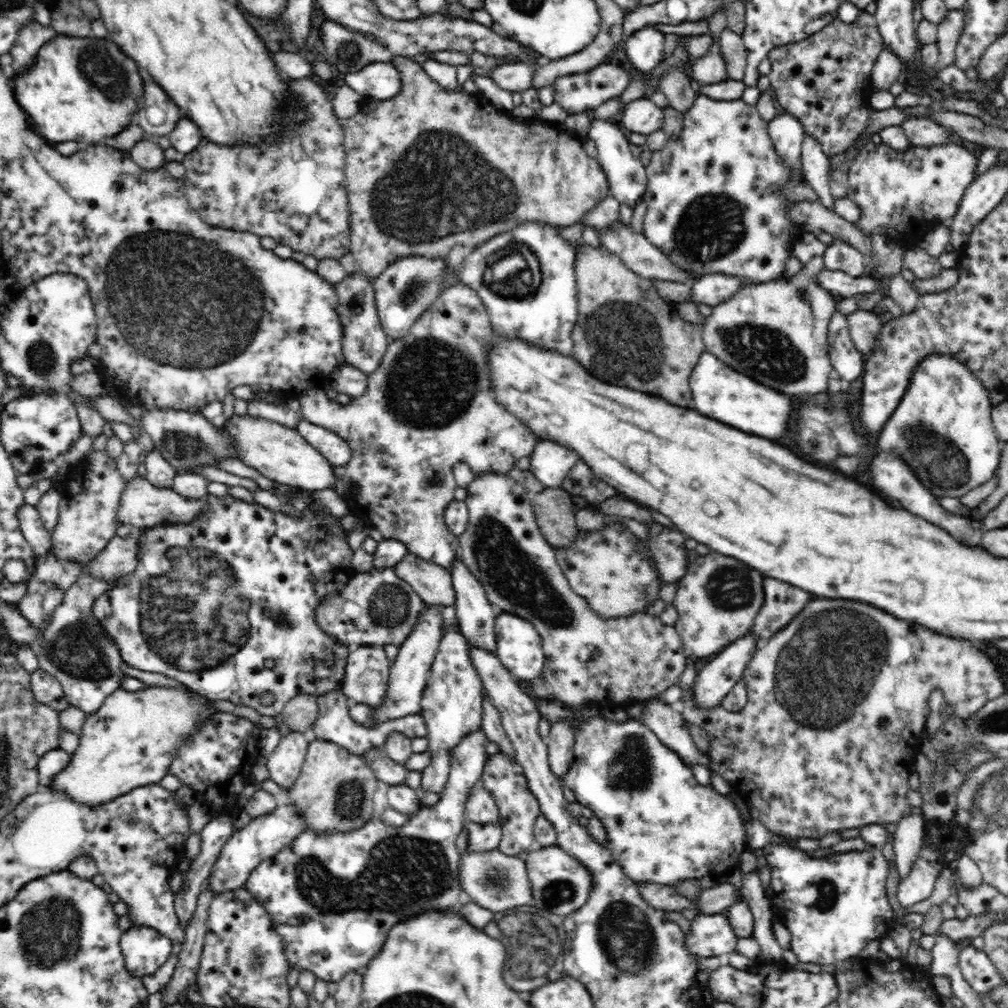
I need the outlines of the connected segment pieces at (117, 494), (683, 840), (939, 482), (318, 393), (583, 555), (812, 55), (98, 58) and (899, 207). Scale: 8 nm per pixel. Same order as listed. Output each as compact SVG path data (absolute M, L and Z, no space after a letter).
M91 449L81 462L76 471L66 476L63 482L57 485L59 496L58 520L52 532L52 555L64 563L88 564L106 549L109 541L116 536L118 528L117 510L121 506L122 492L125 491L126 481L122 478L117 460L111 458L106 449L94 451Z
M544 697L541 703L536 704L540 716L547 717L550 726L554 723L566 721L576 729L575 745L573 746L573 759L570 768L560 777L561 782L566 788L570 788L574 792L576 801L586 808L592 810L594 816L599 819L606 830L606 839L604 846L609 849L614 855L614 860L621 864L623 872L634 880L634 883L647 883L656 887L674 887L678 882L700 879L705 875L713 874L715 871L729 870L738 866L740 854L744 854L750 850L746 845L746 827L741 819L740 811L737 806L725 795L721 795L711 786L702 786L694 776L692 769L687 765L671 748L668 748L662 741L654 734L649 725L639 719L613 719L598 716L579 722L573 718L571 709L564 706L560 701L550 697Z
M930 353L913 368L909 385L902 400L898 402L898 408L879 431L876 450L894 450L896 454L900 454L900 458L910 466L918 480L934 495L960 498L972 488L990 480L998 471L1003 443L992 428L992 410L985 384L966 364L958 361L954 355Z
M456 283L451 287L445 288L436 302L428 311L423 312L422 316L409 328L409 331L398 339L394 339L388 345L385 355L379 361L378 368L368 377L368 386L363 396L353 398L349 404L342 406L335 401L330 401L323 389L314 389L306 394L298 396L301 405L301 412L305 420L310 424L320 426L325 430L334 432L340 436L351 448L353 456L348 460L346 466L332 469L332 484L334 490L340 494L342 500L346 500L348 508L352 514L360 514L362 518L368 518L374 522L377 530L380 530L382 537L387 540L396 540L405 547L408 552L427 561L432 561L439 567L444 567L447 571L452 571L453 564L458 560L459 539L456 535L450 533L443 519L443 512L450 501L454 500L454 489L457 482L453 476L454 464L463 461L468 463L473 474L486 472L510 474L510 470L516 467L516 464L523 457L530 457L534 450L537 439L533 431L525 426L517 416L512 415L504 406L497 402L497 395L492 389L492 375L490 375L490 365L488 365L488 354L492 350L495 330L490 322L490 317L486 312L485 304L478 296L478 293L470 288L470 285Z
M616 521L595 532L579 530L574 545L554 550L570 587L585 597L602 617L628 616L639 609L648 611L648 607L659 598L662 584L651 563L637 549L637 540L626 526Z
M859 9L857 19L852 23L843 22L836 16L822 30L800 42L774 48L768 54L772 69L767 76L774 88L778 104L787 113L796 115L796 119L800 120L804 127L804 132L816 137L822 145L822 151L829 157L847 150L867 128L868 114L872 108L868 100L862 100L862 92L868 90L868 82L870 92L873 91L870 73L884 48L885 44L878 32L875 16L865 9Z
M57 34L52 40L43 44L42 48L38 50L38 56L30 66L27 66L24 70L19 70L19 72L12 77L12 87L19 107L22 108L28 118L30 118L31 123L34 124L33 130L53 145L66 142L67 140L75 140L75 142L77 141L82 146L109 143L110 138L130 125L129 118L143 106L140 100L143 97L144 85L138 65L130 57L126 56L114 41L109 41L106 38L72 38L72 36Z
M868 142L852 160L847 172L847 198L861 211L860 219L854 225L868 239L872 233L890 238L894 233L900 236L906 226L918 218L915 240L919 242L929 229L953 218L966 188L976 178L976 167L976 156L956 143L928 147L913 145L902 151L884 143Z

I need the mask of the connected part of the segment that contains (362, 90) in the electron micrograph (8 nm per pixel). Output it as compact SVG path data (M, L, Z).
M372 62L358 72L348 72L345 82L363 98L386 100L399 91L399 72L391 63Z

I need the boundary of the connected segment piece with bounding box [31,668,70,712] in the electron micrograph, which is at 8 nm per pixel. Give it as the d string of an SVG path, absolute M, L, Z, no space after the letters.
M40 668L31 674L31 689L39 703L50 705L58 712L66 710L70 705L60 682Z

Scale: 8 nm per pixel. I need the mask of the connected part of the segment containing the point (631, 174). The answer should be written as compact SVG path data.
M598 118L592 120L588 134L588 137L596 142L597 154L594 157L605 172L610 195L616 198L620 205L628 205L634 210L645 198L647 172L639 157L630 150L631 142L628 142L627 136L624 136L618 126Z

